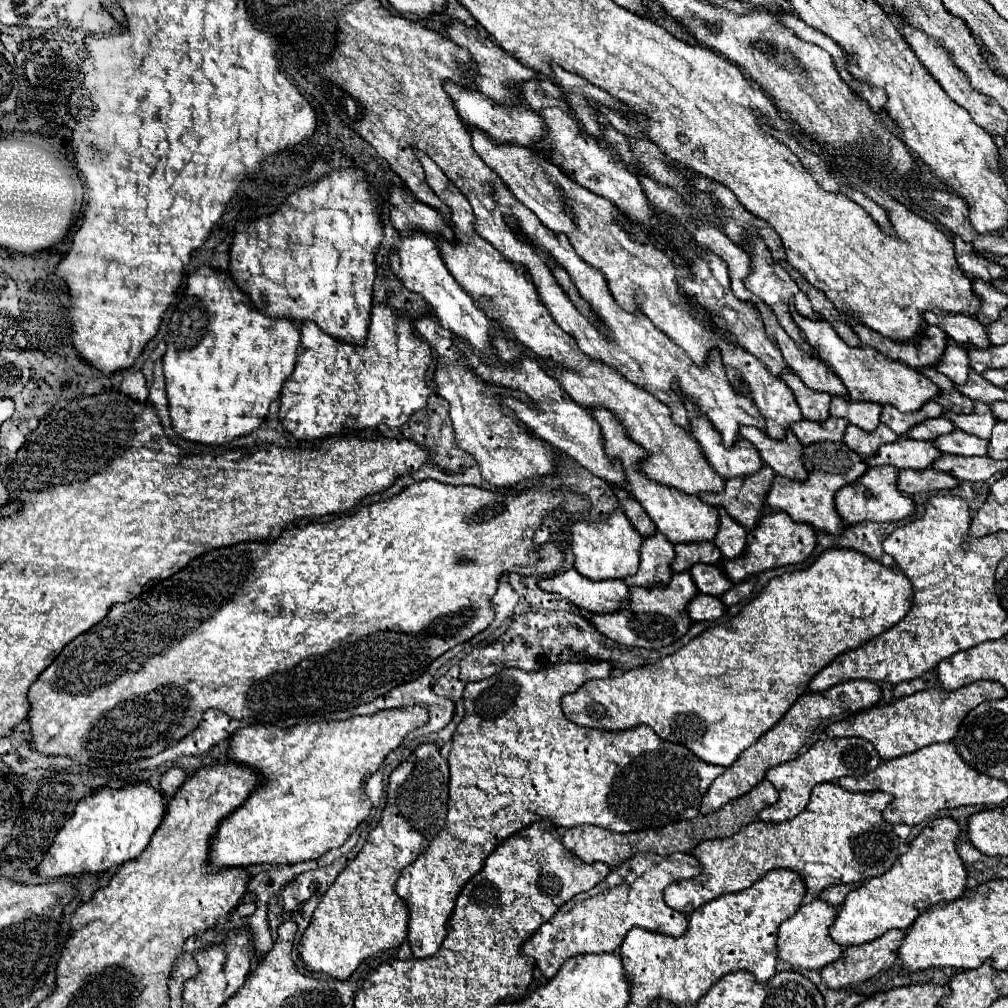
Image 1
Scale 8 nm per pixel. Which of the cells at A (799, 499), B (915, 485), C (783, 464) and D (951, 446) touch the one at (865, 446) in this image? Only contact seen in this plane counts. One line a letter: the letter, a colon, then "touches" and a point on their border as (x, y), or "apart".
A: touches (853, 450)
B: apart
C: apart
D: apart

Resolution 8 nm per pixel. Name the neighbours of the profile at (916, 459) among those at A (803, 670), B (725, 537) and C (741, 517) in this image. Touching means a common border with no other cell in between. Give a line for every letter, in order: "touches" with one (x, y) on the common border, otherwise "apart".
A: apart
B: apart
C: apart

